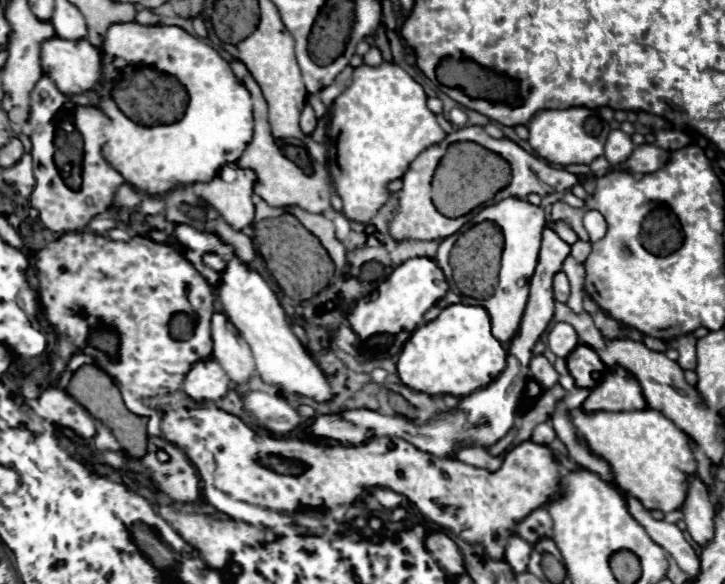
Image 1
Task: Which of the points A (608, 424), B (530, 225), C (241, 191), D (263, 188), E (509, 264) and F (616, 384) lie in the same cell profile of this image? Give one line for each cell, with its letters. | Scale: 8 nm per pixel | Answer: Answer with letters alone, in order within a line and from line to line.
A
B E
C
D
F

